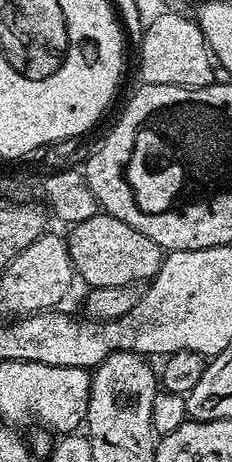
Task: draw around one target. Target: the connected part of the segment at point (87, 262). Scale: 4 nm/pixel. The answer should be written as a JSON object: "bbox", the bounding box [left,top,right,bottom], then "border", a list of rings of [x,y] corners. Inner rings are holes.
{"bbox":[66,215,165,288],"border":[[[95,215],[90,221],[75,224],[69,231],[72,231],[66,235],[69,257],[75,274],[84,278],[89,288],[143,284],[156,276],[164,262],[165,252],[158,244],[150,241],[146,233],[138,233],[138,229],[126,225],[126,221],[118,221],[113,215]]]}

